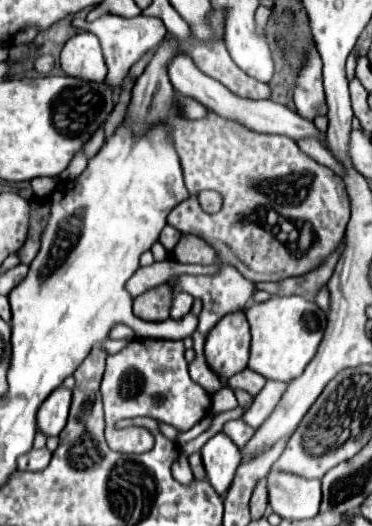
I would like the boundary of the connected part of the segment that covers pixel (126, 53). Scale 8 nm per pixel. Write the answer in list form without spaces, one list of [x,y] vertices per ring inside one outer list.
[[[102,16],[96,22],[75,18],[72,24],[75,28],[92,32],[98,37],[108,68],[104,82],[114,90],[122,88],[124,80],[130,74],[130,68],[146,52],[138,42],[128,42],[128,38],[124,38],[124,32],[128,32],[128,18]]]

